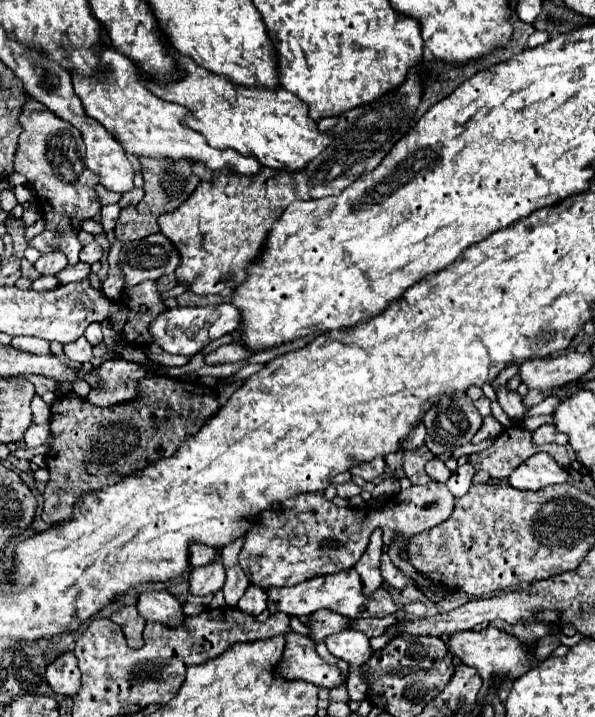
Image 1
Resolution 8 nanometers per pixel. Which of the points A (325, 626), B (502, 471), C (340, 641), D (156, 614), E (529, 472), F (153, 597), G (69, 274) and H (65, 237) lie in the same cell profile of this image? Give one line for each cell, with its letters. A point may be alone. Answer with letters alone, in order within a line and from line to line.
A
B
C
D F
E
G
H

